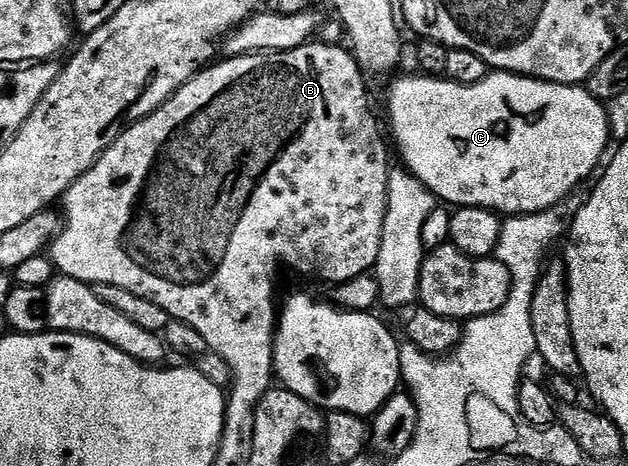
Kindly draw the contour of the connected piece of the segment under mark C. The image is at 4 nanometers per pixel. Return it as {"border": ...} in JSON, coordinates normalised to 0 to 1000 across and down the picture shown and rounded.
{"border":[[[806,155],[777,157],[772,172],[745,185],[713,176],[699,163],[632,167],[616,202],[616,245],[623,251],[629,313],[642,337],[640,354],[670,386],[697,431],[699,425],[705,431],[701,436],[725,446],[779,446],[796,464],[877,451],[898,425],[917,414],[922,397],[941,371],[949,371],[947,354],[954,345],[959,350],[968,328],[973,283],[962,221],[927,182],[895,185]]]}

